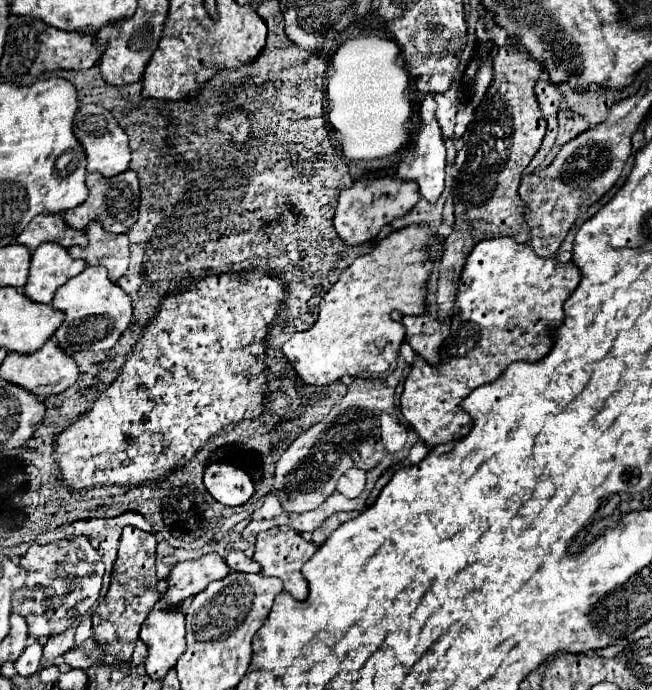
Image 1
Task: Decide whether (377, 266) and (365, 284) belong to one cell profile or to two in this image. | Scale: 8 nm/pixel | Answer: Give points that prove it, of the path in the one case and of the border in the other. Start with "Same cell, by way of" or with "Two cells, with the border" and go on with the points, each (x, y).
Same cell, by way of (368, 285)

